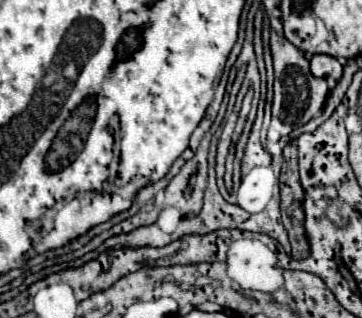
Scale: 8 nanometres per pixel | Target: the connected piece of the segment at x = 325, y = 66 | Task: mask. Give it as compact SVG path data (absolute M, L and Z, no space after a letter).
M314 54L310 58L310 70L318 78L338 82L338 78L342 76L342 68L344 68L342 62L338 58L334 58L334 56L328 56L328 54Z

